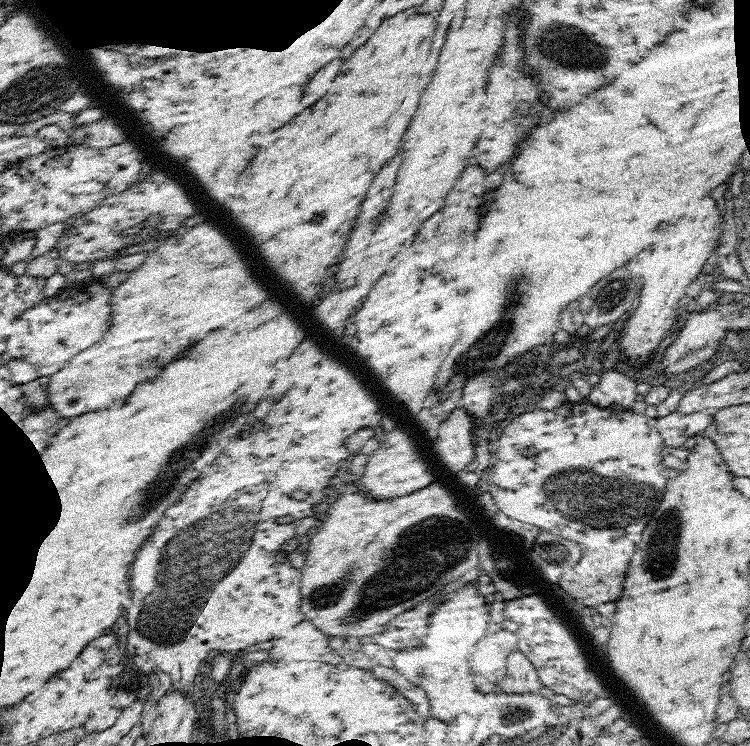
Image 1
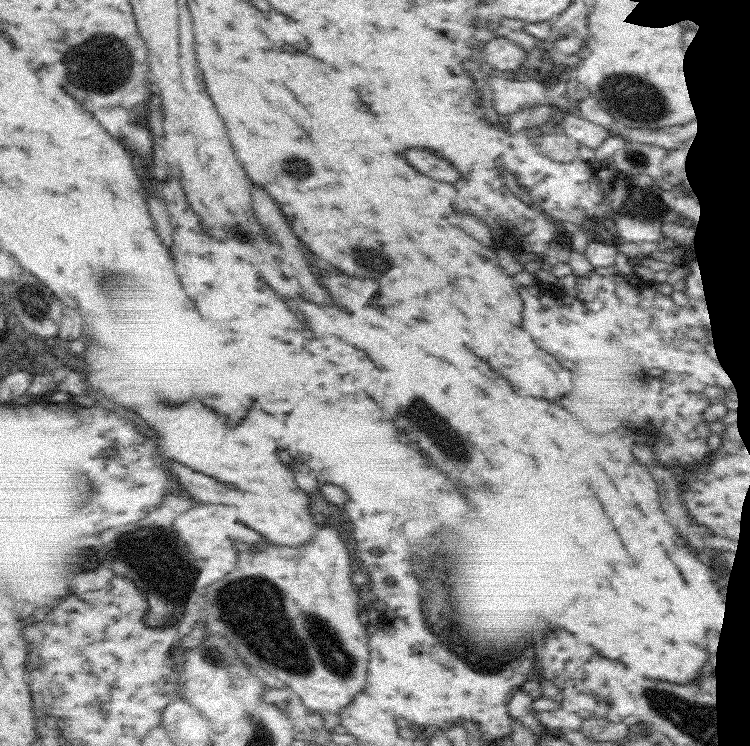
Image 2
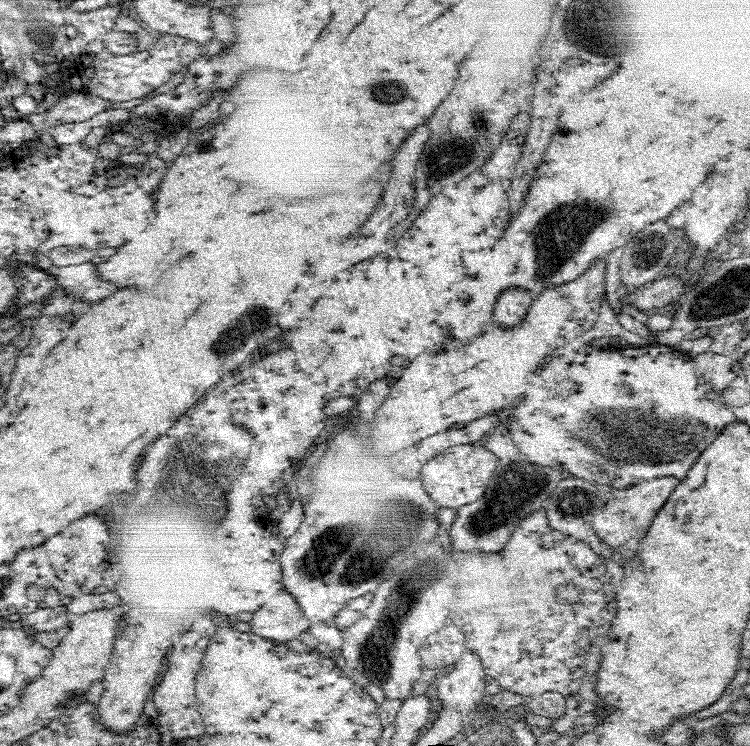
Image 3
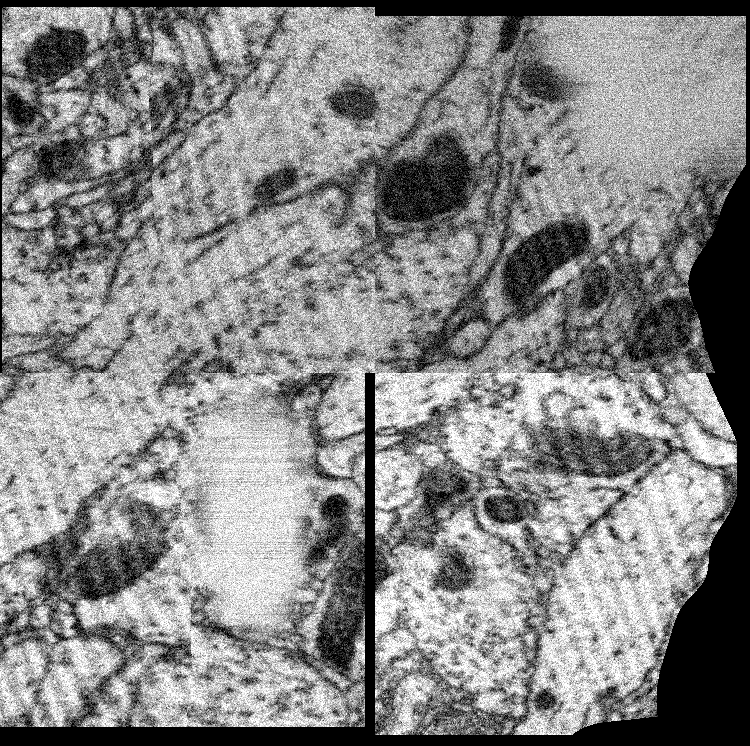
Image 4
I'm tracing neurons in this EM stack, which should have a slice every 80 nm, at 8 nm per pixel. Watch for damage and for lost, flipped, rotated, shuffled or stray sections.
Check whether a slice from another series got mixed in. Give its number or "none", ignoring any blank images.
none

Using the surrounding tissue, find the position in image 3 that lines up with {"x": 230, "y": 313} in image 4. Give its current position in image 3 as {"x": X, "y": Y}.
{"x": 290, "y": 284}

